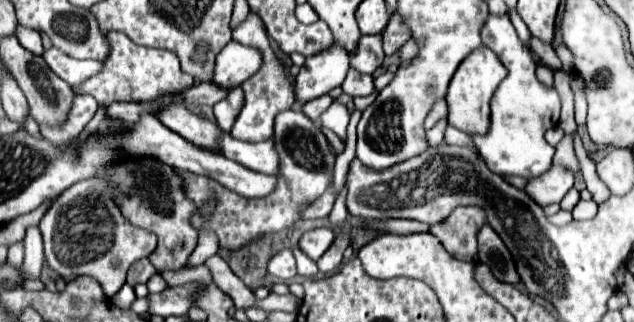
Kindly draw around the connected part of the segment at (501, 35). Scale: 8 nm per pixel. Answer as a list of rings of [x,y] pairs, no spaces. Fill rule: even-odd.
[[[488,16],[482,28],[482,42],[496,52],[506,66],[508,76],[500,82],[492,96],[492,124],[486,136],[472,136],[486,166],[496,174],[516,174],[534,178],[544,174],[554,156],[554,148],[544,140],[544,132],[560,120],[561,101],[556,88],[548,88],[536,78],[536,63],[522,46],[508,16]]]

